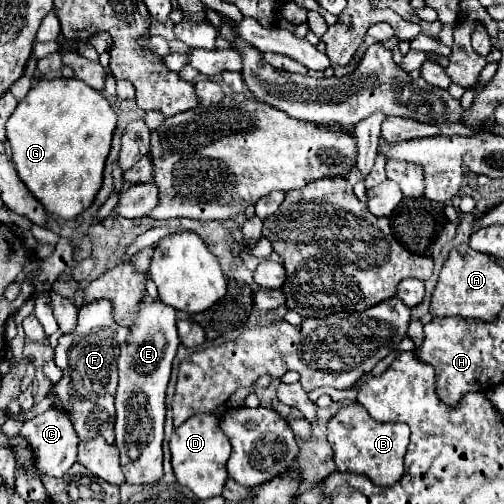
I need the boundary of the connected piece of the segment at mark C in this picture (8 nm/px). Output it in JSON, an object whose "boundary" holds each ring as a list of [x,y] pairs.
{"boundary":[[[53,404],[53,408],[49,408],[47,412],[43,412],[43,414],[35,416],[35,418],[29,418],[27,422],[23,422],[21,436],[25,440],[29,440],[29,446],[35,448],[35,452],[37,452],[37,468],[39,468],[39,474],[63,476],[75,464],[79,438],[77,438],[77,432],[73,428],[71,416],[63,408],[59,408],[59,406]]]}

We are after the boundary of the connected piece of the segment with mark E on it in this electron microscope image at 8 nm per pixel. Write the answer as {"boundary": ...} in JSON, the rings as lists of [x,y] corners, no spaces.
{"boundary":[[[143,302],[137,324],[131,326],[117,358],[119,386],[115,394],[115,446],[121,452],[121,468],[129,484],[151,484],[163,476],[163,422],[165,392],[171,376],[171,362],[179,348],[175,308],[161,302]]]}

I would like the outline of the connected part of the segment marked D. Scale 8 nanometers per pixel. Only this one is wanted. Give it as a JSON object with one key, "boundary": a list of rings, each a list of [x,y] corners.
{"boundary":[[[197,414],[185,420],[179,428],[175,428],[171,440],[171,458],[173,472],[181,486],[189,488],[199,500],[207,500],[213,496],[221,496],[227,482],[227,460],[231,454],[229,438],[219,428],[219,418],[213,414]]]}

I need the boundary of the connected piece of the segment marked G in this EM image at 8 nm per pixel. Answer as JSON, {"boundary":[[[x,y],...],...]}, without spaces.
{"boundary":[[[53,78],[37,82],[25,100],[21,100],[7,120],[7,140],[13,150],[13,166],[29,188],[29,192],[45,206],[53,216],[75,220],[83,214],[93,202],[103,184],[105,160],[111,152],[111,140],[117,128],[117,114],[113,112],[107,98],[95,88],[87,86],[77,78]]]}

